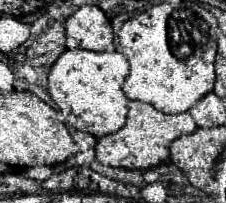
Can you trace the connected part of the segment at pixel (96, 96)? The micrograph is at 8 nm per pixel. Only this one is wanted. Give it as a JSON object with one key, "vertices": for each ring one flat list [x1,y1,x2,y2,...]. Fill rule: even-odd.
{"vertices":[[65,49,51,65,47,77,47,91,59,111,67,117,67,123,79,131,89,131,95,137,121,129,127,121,129,97,123,93,121,83,129,75,129,61,117,49,87,51,87,49]]}

